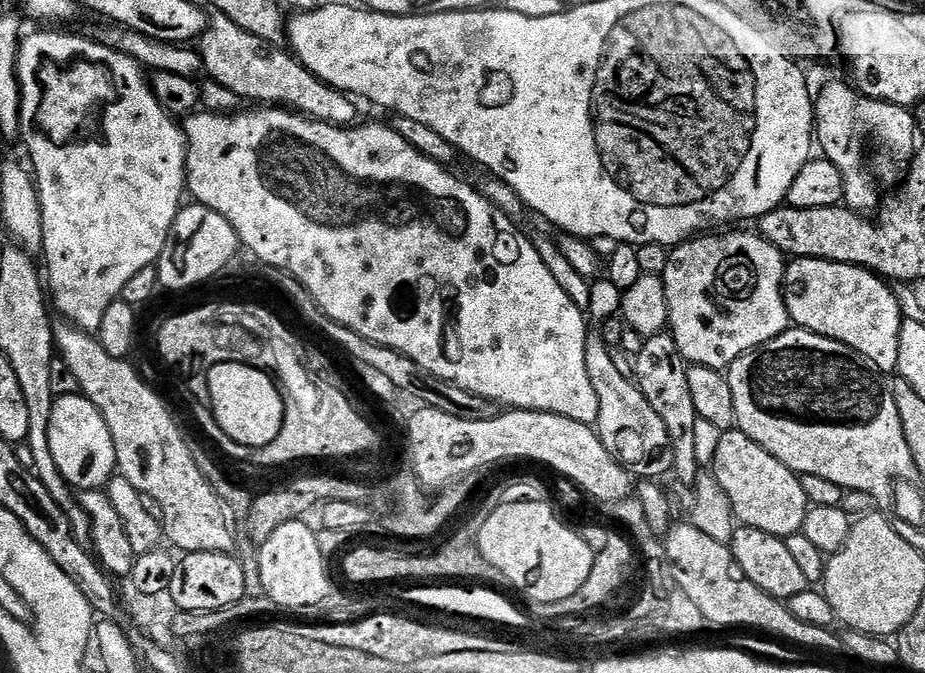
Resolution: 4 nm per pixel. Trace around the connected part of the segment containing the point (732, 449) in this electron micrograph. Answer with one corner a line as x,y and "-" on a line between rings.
733,430
721,432
717,453
710,465
711,471
716,477
719,491
728,500
732,515
745,528
762,530
766,534
774,534
781,538
795,536
804,527
804,519
809,510
809,502
800,485
800,476
791,472
774,454
767,452
758,442
754,442
745,432

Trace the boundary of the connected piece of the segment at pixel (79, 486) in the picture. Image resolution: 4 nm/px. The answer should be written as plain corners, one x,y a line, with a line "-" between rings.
83,394
57,396
53,399
48,442
50,454
54,456
54,466
73,490
95,492
103,489
117,475
114,438
110,438
110,430
102,414

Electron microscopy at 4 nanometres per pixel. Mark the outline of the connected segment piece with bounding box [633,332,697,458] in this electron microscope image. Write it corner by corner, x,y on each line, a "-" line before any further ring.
663,332
647,337
641,354
634,357
634,382
640,393
653,407
662,424
666,426
668,440
671,442
673,455
680,458
692,458
695,454
694,426
697,420
694,402
691,401
690,386
686,382
687,365
681,358
671,333

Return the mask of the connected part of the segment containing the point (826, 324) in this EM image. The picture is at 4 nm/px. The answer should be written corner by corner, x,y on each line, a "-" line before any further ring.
796,258
793,259
784,270
784,301
786,302
789,321
791,321
795,327
805,328
814,334
822,334
826,338
834,338
834,342
842,342
846,346
850,346
850,350
854,350
859,356
866,358
873,369
880,374
883,374
882,372
895,373
900,367
898,354
900,353
900,334
902,331
900,316
902,320
902,310
900,314
900,300
887,287
891,288
881,277
877,276
875,272
867,268
860,268
856,264
839,264
833,260
806,260
803,258

